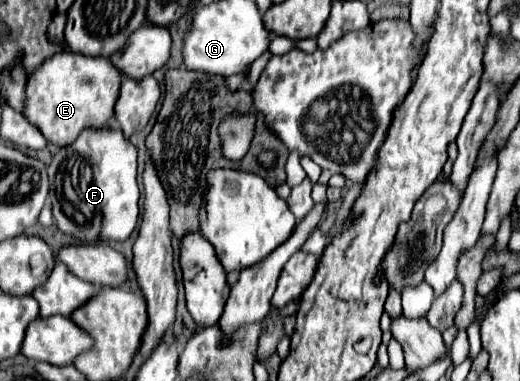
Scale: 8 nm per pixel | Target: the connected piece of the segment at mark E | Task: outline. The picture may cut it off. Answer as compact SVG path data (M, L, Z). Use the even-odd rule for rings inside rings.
M61 50L39 64L27 78L23 116L41 130L49 144L67 146L83 128L103 128L107 124L113 116L119 86L121 76L111 68L107 58L89 58L71 50Z

